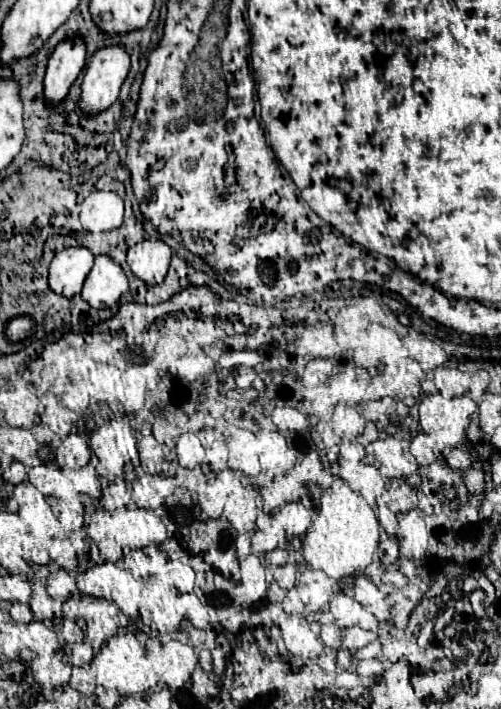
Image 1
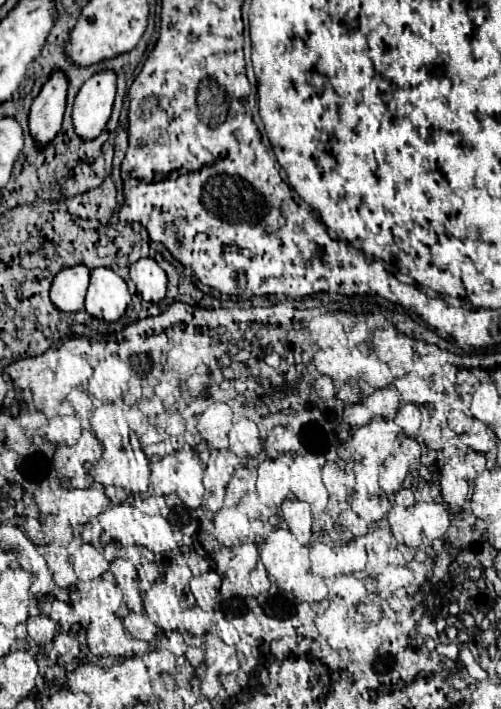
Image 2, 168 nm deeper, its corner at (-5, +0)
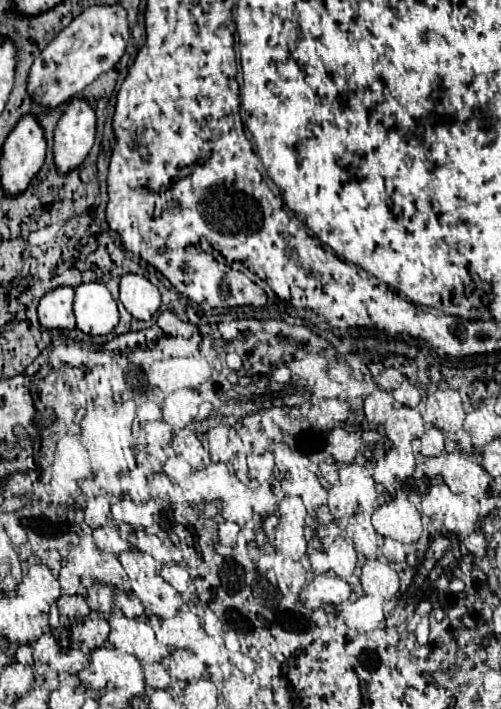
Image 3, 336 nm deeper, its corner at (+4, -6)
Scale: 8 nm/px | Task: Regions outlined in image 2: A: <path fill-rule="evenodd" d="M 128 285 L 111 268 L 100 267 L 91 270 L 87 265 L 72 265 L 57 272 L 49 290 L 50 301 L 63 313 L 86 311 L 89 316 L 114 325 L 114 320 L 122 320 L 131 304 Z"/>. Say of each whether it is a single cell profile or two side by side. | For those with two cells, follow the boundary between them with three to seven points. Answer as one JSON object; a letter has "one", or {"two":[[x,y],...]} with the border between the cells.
{"A":{"two":[[91,270],[84,294],[84,309]]}}

